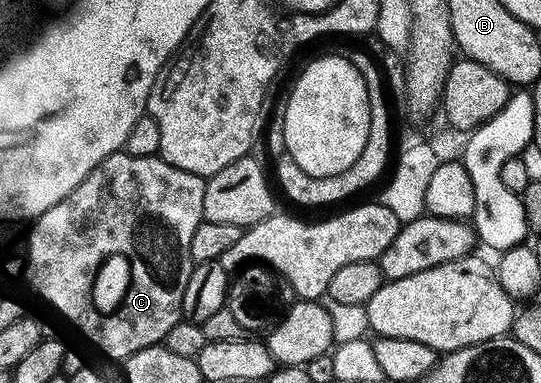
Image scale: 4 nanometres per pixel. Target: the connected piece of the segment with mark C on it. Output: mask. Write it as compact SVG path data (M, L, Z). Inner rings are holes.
M121 149L103 159L70 194L58 201L58 205L39 215L31 224L32 232L28 235L28 243L26 242L26 280L28 279L33 297L40 302L40 315L44 318L45 325L57 327L64 335L77 335L82 342L97 347L102 354L120 359L119 361L126 361L131 355L147 347L163 344L166 333L170 333L170 329L174 329L174 325L182 318L186 285L194 266L190 257L190 240L194 238L194 229L198 229L204 219L204 184L205 180L201 176L186 173L186 169L174 169L174 165L170 165L159 155L134 157Z

